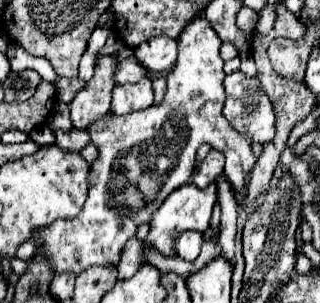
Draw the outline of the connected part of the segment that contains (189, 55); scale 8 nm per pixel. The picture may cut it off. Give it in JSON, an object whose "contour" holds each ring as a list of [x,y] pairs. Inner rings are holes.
{"contour":[[[195,16],[179,36],[179,58],[173,70],[167,74],[167,92],[163,102],[151,104],[145,110],[131,112],[125,116],[107,112],[87,128],[91,142],[99,150],[99,156],[95,162],[89,164],[87,172],[89,196],[85,206],[81,208],[79,216],[71,220],[55,220],[53,224],[35,230],[31,236],[31,242],[39,242],[35,254],[43,256],[53,266],[55,274],[65,274],[65,272],[79,274],[91,266],[117,266],[127,240],[137,234],[137,228],[143,222],[151,220],[153,212],[165,202],[165,198],[175,188],[187,184],[189,172],[193,172],[195,168],[195,152],[201,144],[211,144],[214,149],[225,154],[227,158],[225,174],[237,194],[237,202],[243,200],[247,174],[251,172],[255,158],[251,152],[251,144],[243,136],[239,136],[221,114],[225,102],[225,88],[223,88],[225,72],[223,72],[223,60],[219,56],[221,44],[223,42],[219,40],[211,22],[205,16]]]}

